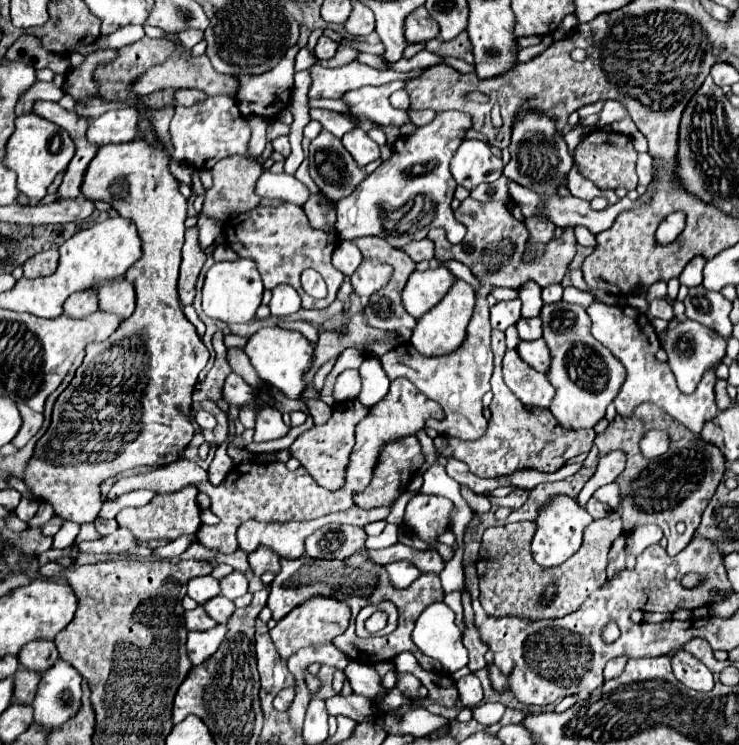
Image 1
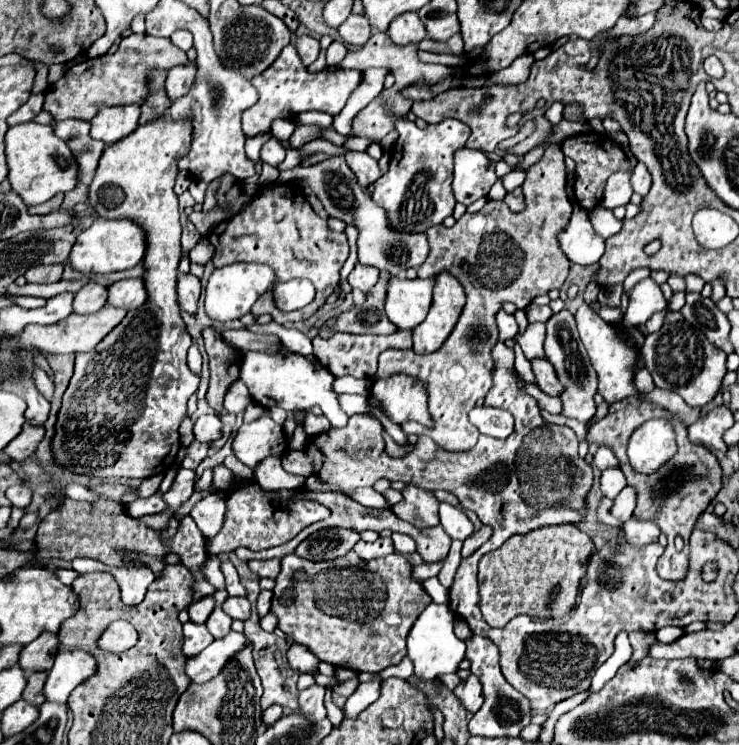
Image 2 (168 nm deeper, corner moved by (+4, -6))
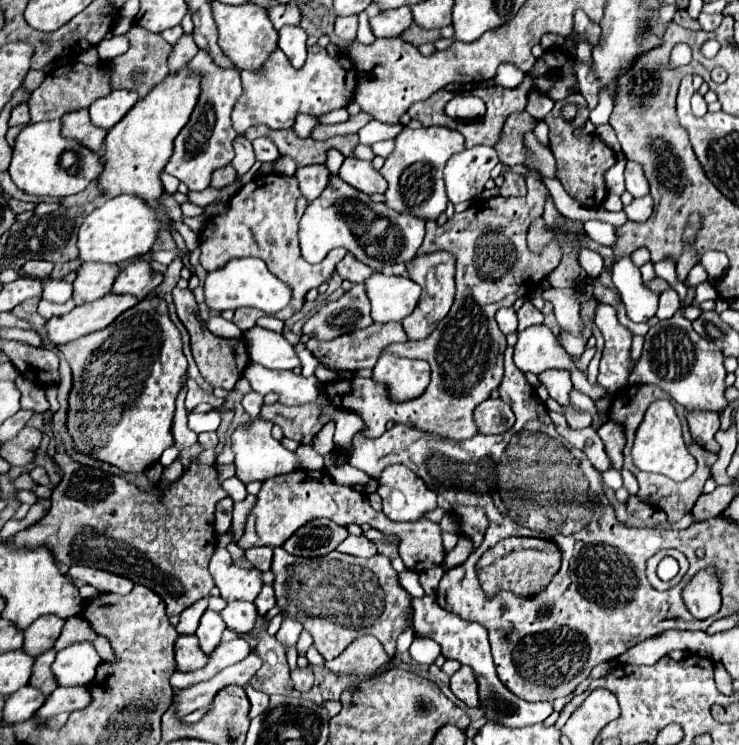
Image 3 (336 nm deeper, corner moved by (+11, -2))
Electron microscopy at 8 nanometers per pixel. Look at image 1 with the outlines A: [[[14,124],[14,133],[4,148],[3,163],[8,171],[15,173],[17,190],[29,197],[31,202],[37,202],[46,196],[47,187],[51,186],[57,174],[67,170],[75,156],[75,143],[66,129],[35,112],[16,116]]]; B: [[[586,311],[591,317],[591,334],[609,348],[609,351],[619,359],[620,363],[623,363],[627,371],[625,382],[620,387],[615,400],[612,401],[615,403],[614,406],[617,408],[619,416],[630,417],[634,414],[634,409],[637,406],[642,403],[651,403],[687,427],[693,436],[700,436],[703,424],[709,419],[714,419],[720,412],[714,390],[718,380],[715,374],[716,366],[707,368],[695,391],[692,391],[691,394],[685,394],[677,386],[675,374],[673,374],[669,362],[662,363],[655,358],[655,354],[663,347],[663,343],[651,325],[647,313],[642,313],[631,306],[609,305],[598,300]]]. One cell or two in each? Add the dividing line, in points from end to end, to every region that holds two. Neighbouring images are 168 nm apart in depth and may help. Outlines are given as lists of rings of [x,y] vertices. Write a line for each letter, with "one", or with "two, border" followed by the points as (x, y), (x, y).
A: one
B: one

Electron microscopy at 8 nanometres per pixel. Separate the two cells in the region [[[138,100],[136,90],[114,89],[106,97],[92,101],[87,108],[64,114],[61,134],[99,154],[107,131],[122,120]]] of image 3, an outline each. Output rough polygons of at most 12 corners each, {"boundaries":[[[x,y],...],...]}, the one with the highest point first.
{"boundaries":[[[114,89],[87,107],[91,123],[108,131],[138,100]],[[88,108],[61,118],[61,134],[99,154],[107,131]]]}

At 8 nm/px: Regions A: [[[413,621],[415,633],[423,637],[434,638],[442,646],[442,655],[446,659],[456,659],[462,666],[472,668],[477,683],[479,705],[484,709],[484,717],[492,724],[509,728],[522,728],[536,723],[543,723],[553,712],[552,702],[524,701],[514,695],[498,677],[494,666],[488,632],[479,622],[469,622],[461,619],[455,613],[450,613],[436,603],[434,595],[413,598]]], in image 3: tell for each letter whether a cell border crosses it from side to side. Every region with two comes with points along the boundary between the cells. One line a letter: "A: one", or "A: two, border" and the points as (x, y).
A: one

